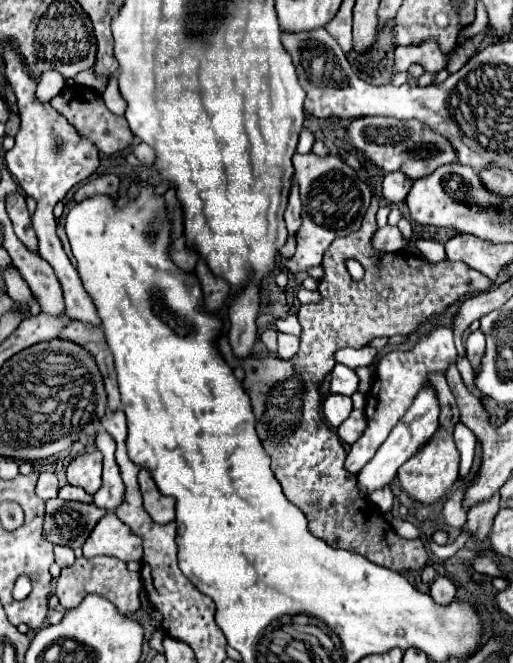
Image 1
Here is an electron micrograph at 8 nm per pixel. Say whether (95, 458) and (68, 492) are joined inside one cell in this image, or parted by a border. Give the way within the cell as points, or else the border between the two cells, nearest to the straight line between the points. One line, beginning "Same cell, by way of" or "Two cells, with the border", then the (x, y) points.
Two cells, with the border (68, 484), (81, 487), (86, 493), (88, 493), (88, 495), (93, 496)

